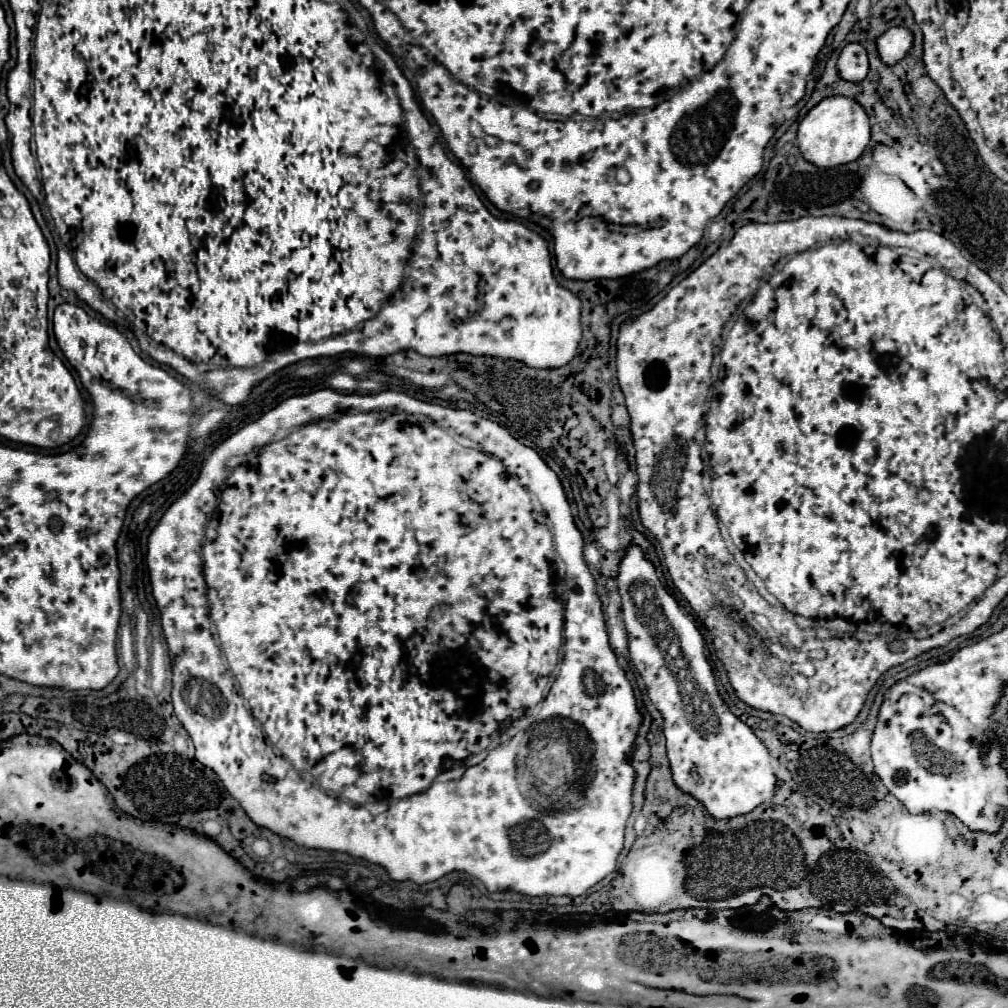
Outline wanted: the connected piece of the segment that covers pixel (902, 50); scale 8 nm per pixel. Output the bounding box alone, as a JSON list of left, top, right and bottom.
[877,26,913,64]

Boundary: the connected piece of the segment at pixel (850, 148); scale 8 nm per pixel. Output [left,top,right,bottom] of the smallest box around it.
[797,96,871,168]

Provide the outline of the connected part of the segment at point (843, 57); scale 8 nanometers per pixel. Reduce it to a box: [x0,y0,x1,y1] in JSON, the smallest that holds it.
[837,44,869,82]

